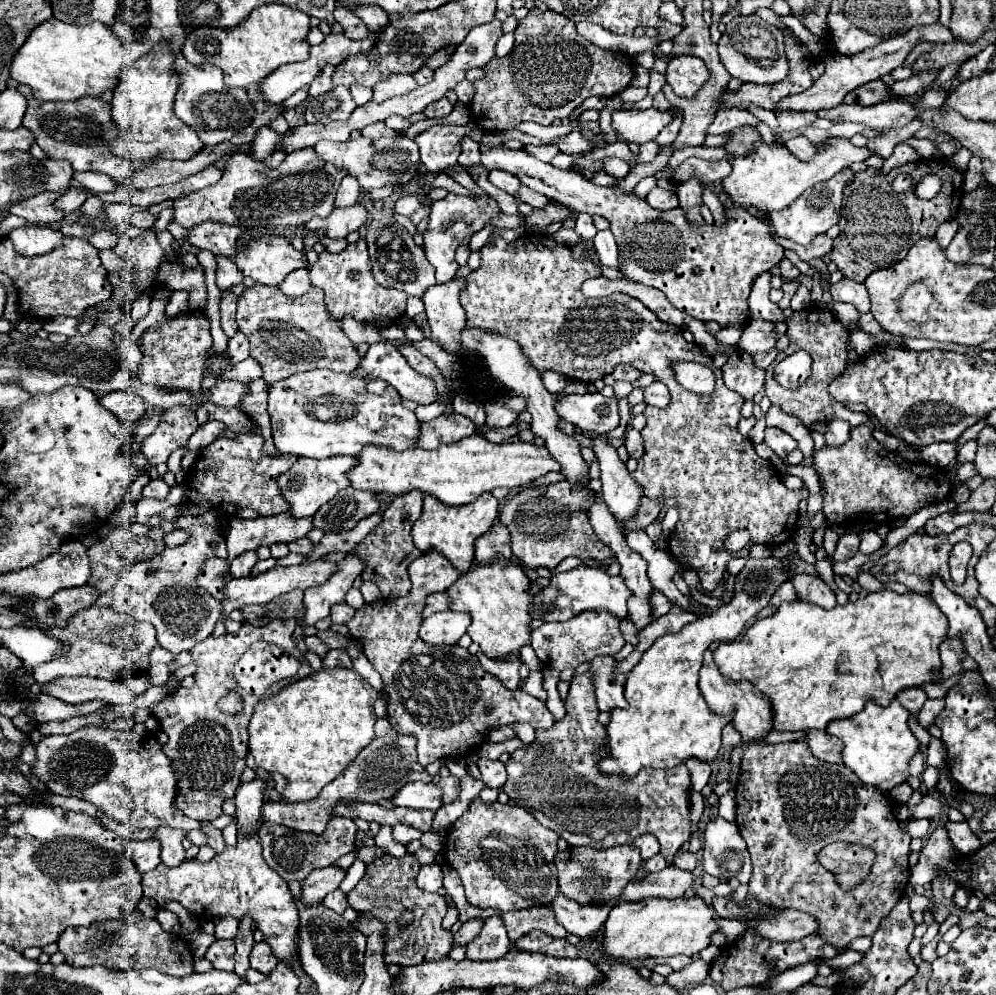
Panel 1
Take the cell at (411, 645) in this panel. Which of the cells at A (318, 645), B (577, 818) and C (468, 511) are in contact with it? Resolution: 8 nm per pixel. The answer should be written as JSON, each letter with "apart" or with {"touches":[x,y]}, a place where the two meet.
{"A":"apart","B":{"touches":[547,729]},"C":{"touches":[445,557]}}

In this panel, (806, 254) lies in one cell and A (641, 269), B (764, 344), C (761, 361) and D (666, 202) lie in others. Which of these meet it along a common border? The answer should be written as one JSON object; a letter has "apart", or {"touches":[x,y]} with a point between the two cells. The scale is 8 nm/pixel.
{"A":{"touches":[778,243]},"B":"apart","C":"apart","D":"apart"}

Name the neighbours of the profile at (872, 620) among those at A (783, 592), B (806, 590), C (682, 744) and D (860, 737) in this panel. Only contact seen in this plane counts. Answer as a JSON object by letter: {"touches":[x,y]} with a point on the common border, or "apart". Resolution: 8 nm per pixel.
{"A":{"touches":[786,601]},"B":{"touches":[815,603]},"C":{"touches":[740,635]},"D":{"touches":[859,712]}}

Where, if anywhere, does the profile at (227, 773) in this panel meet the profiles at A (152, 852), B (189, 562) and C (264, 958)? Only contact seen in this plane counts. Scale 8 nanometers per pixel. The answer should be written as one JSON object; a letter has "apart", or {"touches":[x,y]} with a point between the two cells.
{"A":"apart","B":{"touches":[199,642]},"C":"apart"}

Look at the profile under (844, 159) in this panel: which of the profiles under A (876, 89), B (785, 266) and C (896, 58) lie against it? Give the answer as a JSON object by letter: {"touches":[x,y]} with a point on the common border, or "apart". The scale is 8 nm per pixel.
{"A":"apart","B":"apart","C":"apart"}

